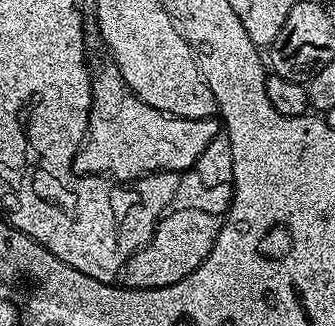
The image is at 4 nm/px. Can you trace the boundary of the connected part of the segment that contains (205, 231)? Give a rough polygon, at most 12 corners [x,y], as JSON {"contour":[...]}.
{"contour":[[160,219],[123,267],[130,288],[168,287],[217,241],[215,219]]}

